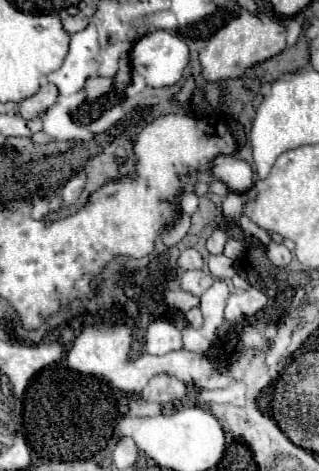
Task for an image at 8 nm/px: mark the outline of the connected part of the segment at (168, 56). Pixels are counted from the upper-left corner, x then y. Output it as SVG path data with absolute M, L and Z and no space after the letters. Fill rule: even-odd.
M157 29L135 41L129 57L131 57L131 69L139 73L149 87L167 87L167 85L175 85L181 79L183 69L187 67L189 61L189 47L179 35Z

